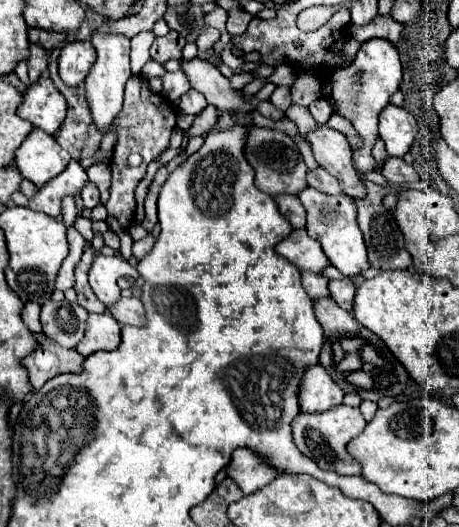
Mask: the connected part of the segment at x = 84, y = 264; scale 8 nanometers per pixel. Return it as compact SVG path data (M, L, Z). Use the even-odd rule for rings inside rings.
M86 243L82 259L78 261L78 265L74 269L76 271L76 285L74 285L74 289L78 293L78 305L82 305L86 311L92 311L92 313L104 313L106 311L104 303L100 303L96 299L96 295L92 295L92 289L88 285L88 271L92 267L92 259L94 257L96 257L96 251L92 249L90 243Z

